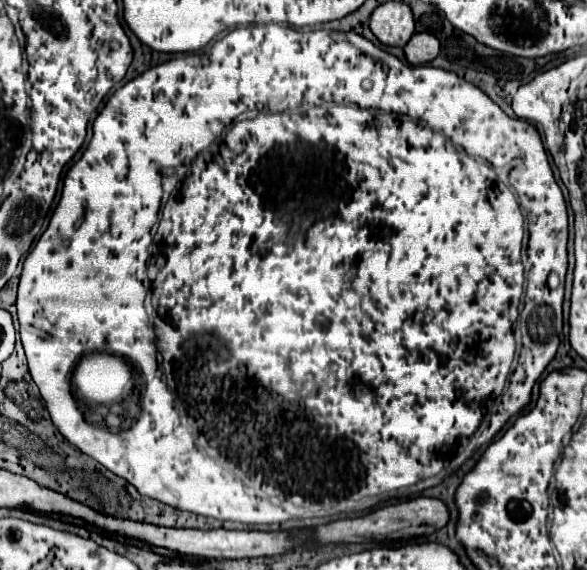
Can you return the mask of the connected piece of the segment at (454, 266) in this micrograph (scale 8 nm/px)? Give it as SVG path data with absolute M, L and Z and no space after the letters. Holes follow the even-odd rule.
M256 25L256 27L248 27L248 29L246 29L246 27L240 27L240 29L234 29L234 31L230 31L230 33L228 33L228 35L226 35L226 37L224 37L224 39L220 39L220 41L216 41L216 43L214 43L214 45L212 45L212 49L210 49L210 51L208 51L208 53L182 53L182 54L180 54L180 53L179 53L179 54L175 54L175 55L174 55L174 58L171 58L171 59L170 59L170 61L166 61L166 63L162 63L162 65L158 65L158 67L152 67L152 69L148 69L148 71L144 71L144 73L142 73L142 75L138 75L138 77L136 77L136 79L132 79L132 81L130 81L130 83L126 83L126 85L124 85L124 87L120 87L120 89L118 89L118 91L114 91L114 95L112 95L112 97L110 97L110 99L108 99L108 101L106 101L106 105L104 105L104 109L102 109L102 111L100 111L100 113L98 113L98 117L96 117L96 121L94 121L94 125L92 125L92 129L94 129L94 133L92 133L92 139L90 139L90 143L88 143L88 147L86 147L86 151L84 151L84 155L82 155L82 157L80 157L80 161L78 161L78 163L74 163L74 165L72 165L72 167L70 167L70 169L68 169L68 173L66 173L66 177L64 177L64 187L62 187L62 193L60 193L60 201L58 201L58 205L56 205L56 209L54 209L54 213L52 213L52 219L50 219L50 225L48 225L48 229L46 229L46 231L44 231L44 233L42 233L42 237L40 237L40 239L38 239L38 243L36 243L36 247L34 247L34 249L32 249L32 253L30 253L30 255L28 255L28 257L26 257L26 261L24 261L24 269L22 269L22 277L20 277L20 287L18 287L18 301L16 301L16 307L18 307L18 321L20 321L20 337L22 337L22 343L24 343L24 351L26 351L26 357L28 357L28 367L30 367L30 375L32 375L32 379L34 379L34 383L36 383L36 385L38 385L38 389L40 389L40 395L42 395L42 399L44 399L44 401L46 401L46 409L48 409L48 413L50 413L50 417L52 417L52 421L54 421L54 425L56 425L56 427L58 427L58 431L60 431L60 433L62 433L62 435L64 435L64 437L66 437L66 439L68 439L68 441L70 441L70 443L72 443L72 445L76 445L76 447L78 447L78 449L80 449L80 451L82 451L82 453L86 453L86 455L90 455L90 457L92 457L92 459L96 459L96 461L98 461L98 463L102 463L102 465L104 465L104 467L106 467L106 469L108 469L108 471L112 471L112 473L114 473L114 475L118 475L118 477L122 477L122 479L126 479L126 481L128 481L128 483L132 483L132 485L134 485L134 487L136 487L136 489L138 489L138 491L140 491L140 493L142 493L142 495L148 495L148 497L152 497L152 499L158 499L158 501L162 501L162 503L168 503L168 505L170 505L170 507L174 507L174 509L182 509L182 511L192 511L192 513L196 513L196 515L204 515L204 517L214 517L214 519L220 519L220 521L240 521L240 523L246 523L246 525L258 525L258 524L272 524L272 523L283 523L283 522L285 522L285 521L288 521L288 520L293 520L293 519L301 519L301 518L305 518L305 517L308 517L308 507L310 507L310 505L316 505L316 503L318 503L318 504L317 504L317 505L316 505L316 506L315 506L315 507L318 507L318 508L319 508L319 507L328 507L328 505L330 505L330 503L344 503L344 501L346 501L346 499L352 499L352 501L359 501L359 510L360 510L360 511L361 511L361 512L362 512L362 511L366 511L366 510L369 510L369 509L371 509L371 508L374 508L374 507L376 507L376 506L378 506L378 505L379 505L379 504L380 504L380 503L381 503L381 504L382 504L382 503L384 503L384 502L386 502L386 501L388 501L388 499L392 499L392 498L396 498L396 497L397 497L397 498L404 498L404 497L405 497L405 498L407 498L407 497L408 497L408 496L411 496L411 495L417 495L417 494L419 494L419 493L421 493L421 492L422 492L422 491L424 491L424 490L426 490L426 489L428 489L428 488L431 488L431 487L434 487L434 486L436 486L436 485L438 485L438 484L439 484L439 483L441 483L441 482L442 482L442 481L443 481L443 479L444 479L444 478L445 478L445 477L446 477L446 476L447 476L447 475L448 475L448 474L450 474L450 473L449 473L449 472L440 472L440 471L442 471L442 469L444 469L444 465L446 465L446 459L448 459L448 457L458 457L458 455L462 455L462 453L464 453L464 451L466 451L466 447L468 447L468 443L470 443L470 439L472 439L472 437L474 437L474 433L476 433L476 431L478 431L478 429L480 429L480 425L482 425L482 423L484 423L484 427L488 427L488 431L490 431L490 439L492 439L492 437L494 437L494 435L496 435L496 433L498 433L498 431L500 431L500 429L502 429L502 427L504 427L504 423L506 423L506 421L508 421L508 419L510 419L510 417L512 417L512 415L516 415L516 413L520 413L520 409L522 409L522 407L524 407L524 405L528 405L528 401L530 401L530 393L532 393L532 387L534 387L534 383L536 383L536 382L537 382L537 381L538 381L538 379L539 379L539 378L540 378L540 376L541 376L541 374L542 374L542 373L543 373L543 371L544 371L544 370L545 370L545 369L546 369L546 365L548 365L548 363L550 363L550 361L552 361L552 359L554 359L554 355L556 355L556 349L558 349L558 345L560 345L560 335L562 335L562 333L563 333L563 301L564 301L564 287L565 287L565 276L566 276L566 273L567 273L567 268L568 268L568 251L567 251L567 243L568 243L568 213L567 213L567 205L566 205L566 203L564 203L564 195L562 195L562 191L560 191L560 187L558 187L558 185L556 185L556 179L554 179L554 175L552 175L552 169L550 169L550 163L548 163L548 155L546 155L546 151L544 151L544 145L542 145L542 141L540 141L540 135L538 135L538 131L536 131L536 129L534 129L534 127L532 127L532 125L530 125L530 123L528 123L528 121L522 121L522 119L510 119L510 117L508 117L508 115L506 115L506 113L504 113L504 111L502 111L502 109L500 109L500 107L498 107L498 105L496 105L496 103L494 103L494 101L492 101L492 99L490 99L490 97L488 97L488 95L486 95L486 93L482 93L482 91L480 91L480 89L478 89L478 87L476 87L476 85L472 85L472 83L468 83L468 81L466 81L466 79L462 79L462 77L458 77L458 75L456 75L456 73L450 73L450 71L444 71L444 69L436 69L436 67L430 67L430 65L418 65L418 67L416 67L416 65L404 65L404 63L402 63L402 61L400 61L400 59L396 59L396 57L394 57L394 55L390 55L390 53L386 53L386 51L384 51L384 49L380 49L380 47L376 47L376 45L372 45L372 43L370 43L370 41L368 41L368 39L364 39L364 37L363 37L363 36L362 36L362 35L356 35L356 33L354 33L354 32L341 32L341 31L328 31L328 30L324 30L324 29L314 29L314 31L296 31L296 29L292 29L292 27L282 27L282 25ZM304 101L306 101L306 113L288 113L288 111L292 111L292 109L302 109L302 107L304 107ZM314 107L322 107L322 113L312 113L312 111L310 111L310 109L314 109ZM246 109L258 109L258 111L260 111L260 115L258 115L258 117L256 117L256 119L248 119L248 121L240 121L240 123L236 123L236 125L234 125L234 127L232 127L232 129L230 129L230 131L228 131L228 133L226 133L226 135L224 135L224 131L226 131L226 127L228 127L228 125L230 125L230 123L232 123L232 119L236 119L236 115L240 115L240 111L246 111ZM182 165L184 165L184 167L186 167L186 169L188 169L188 171L186 171L186 177L184 177L184 179L182 179L182 181L180 181L180 180L179 180L179 178L178 178L178 177L177 177L177 176L176 176L176 175L172 175L172 176L164 176L164 177L163 177L163 182L162 182L162 187L160 187L160 181L162 181L162 173L160 173L160 171L162 171L162 169L166 169L166 167L182 167ZM504 165L512 165L512 169L510 169L510 177L508 177L508 179L510 179L510 183L512 183L512 185L514 185L514 189L515 189L515 190L516 190L516 192L517 192L517 196L519 196L519 202L520 202L520 205L524 205L524 207L526 207L526 215L528 215L528 231L529 231L529 239L528 239L528 244L527 244L527 249L526 249L526 253L527 253L527 262L528 262L528 265L532 265L532 267L530 267L530 271L528 271L528 277L526 277L526 279L528 279L528 285L526 285L526 293L524 293L524 295L526 295L526 297L524 297L524 309L522 309L522 311L520 311L520 319L518 319L518 305L520 305L520 297L522 297L522 285L524 285L524 267L522 267L522 261L520 261L520 251L522 251L522 237L524 237L524 215L522 215L522 213L520 213L520 205L518 205L518 199L516 199L516 197L514 197L514 195L512 195L512 193L510 193L510 189L508 189L508 185L504 185L504 183L502 183L502 181L500 181L500 179L498 179L498 175L496 175L496 173L494 173L494 169L492 169L492 167L504 167ZM156 233L158 233L158 245L162 245L162 265L164 265L164 269L162 269L162 279L158 279L158 281L152 281L152 305L154 305L154 311L156 311L156 315L154 315L154 327L153 327L153 326L150 326L150 321L148 321L148 315L146 315L146 311L145 311L145 308L144 308L144 302L145 302L145 298L146 298L146 294L147 294L147 289L146 289L146 287L145 287L145 285L144 285L144 284L143 284L143 280L145 280L145 278L147 278L147 269L148 269L148 266L146 266L146 265L147 265L147 261L148 261L148 259L149 259L149 257L150 257L150 255L152 255L152 250L153 250L153 244L151 244L151 243L152 243L152 242L153 242L153 237L152 237L152 236L154 236L154 234L156 234ZM552 269L554 269L554 271L556 271L556 273L558 273L558 275L560 275L560 287L558 287L558 289L548 289L548 285L546 285L546 279L548 279L548 273L550 273L550 271L552 271ZM516 319L518 319L518 323L520 323L520 333L522 333L522 351L520 351L520 354L519 354L519 357L518 357L518 367L516 367L516 369L515 369L515 370L514 370L514 372L513 372L513 373L512 373L512 375L511 375L511 376L510 376L510 383L508 383L508 389L506 389L506 392L505 392L505 393L504 393L504 394L503 394L503 395L502 395L502 391L504 391L504 381L508 381L508 375L510 375L510 365L512 365L512 359L514 359L514 349L516 349L516 341L514 341L514 323L516 323ZM156 337L158 337L158 351L160 351L160 353L162 353L162 359L164 359L164 363L162 363L162 367L164 367L164 375L166 375L166 381L162 381L162 375L158 375L158 361L156 361L156 341L154 341L154 339L156 339ZM96 351L106 351L106 353L114 353L114 355L118 355L118 357L124 357L124 359L128 359L128 361L132 361L132 363L134 363L134 365L132 365L132 367L140 367L140 381L138 381L138 385L142 385L142 387L140 387L140 391L138 391L138 393L140 393L140 415L134 415L134 417L132 417L132 419L130 419L130 421L124 421L124 423L122 423L122 427L124 427L124 429L120 429L120 431L116 431L116 433L112 433L112 431L110 431L110 429L108 429L108 427L96 427L96 425L92 425L92 423L88 423L88 421L86 421L86 419L84 419L84 415L82 415L82 413L80 413L80 409L78 409L78 405L76 405L76 397L74 397L74 393L72 393L72 381L70 381L70 377L72 377L72 371L74 371L74 365L76 365L76 363L78 363L78 361L80 361L80 357L84 357L84 355L86 355L86 353L96 353ZM194 365L206 365L206 367L214 367L214 369L216 369L216 371L220 371L220 373L222 373L222 369L226 369L226 373L224 373L224 375L226 375L226 377L222 377L222 399L218 399L218 377L188 377L188 379L186 379L186 383L184 383L184 375L188 375L188 373L190 373L190 371L192 371L192 369L194 369ZM166 383L182 383L182 385L178 385L178 389L174 389L174 393L176 393L176 395L178 395L178 407L180 407L180 411L178 411L178 409L176 409L176 399L174 399L174 395L172 395L172 391L170 391L170 389L168 389L168 385L166 385ZM498 397L501 397L501 400L500 400L500 401L501 401L501 402L500 402L500 404L499 404L499 407L498 407L498 411L496 411L496 409L494 409L494 403L496 403L496 399L498 399ZM210 409L214 409L214 411L212 411L212 415L226 415L226 411L228 411L228 417L230 417L230 423L208 423L208 421L210 421L210 419L208 419L208 415L210 415ZM186 415L188 415L188 417L194 417L194 423L188 423L188 427L186 427L186 425L184 425L184 423L182 423L182 421L186 421ZM256 457L272 457L272 465L270 465L270 463L264 463L264 473L266 473L266 471L268 471L268 481L266 481L266 479L264 479L264 476L263 476L263 475L261 475L261 474L260 474L260 475L258 475L258 476L259 476L259 479L260 479L260 480L259 480L259 482L254 482L254 475L253 475L253 476L252 476L252 469L256 469L256 467L258 467L258 465L260 465L260 463L262 463L262 461L248 461L248 459L256 459ZM242 461L246 461L246 463L250 463L250 469L248 469L248 473L244 473L244 471L246 471L246 469L242 469Z

